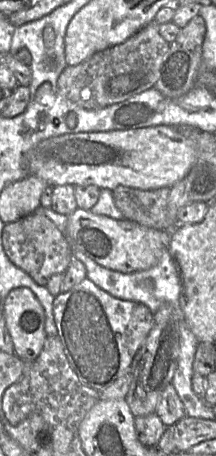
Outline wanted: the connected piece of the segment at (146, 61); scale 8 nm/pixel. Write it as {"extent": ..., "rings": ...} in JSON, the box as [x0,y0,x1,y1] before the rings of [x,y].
{"extent":[58,20,168,110],"rings":[[[153,20],[125,42],[96,52],[75,66],[67,66],[58,78],[58,89],[66,99],[87,110],[100,110],[123,102],[152,88],[160,73],[168,43]]]}

